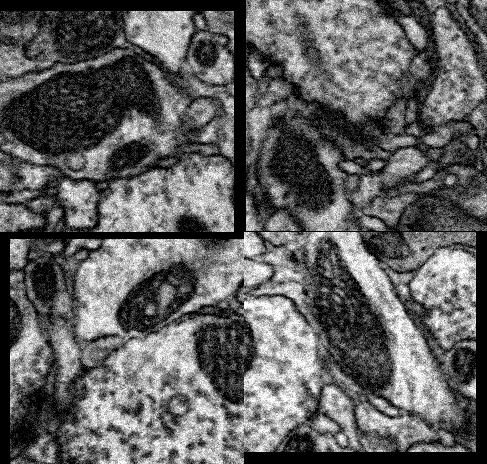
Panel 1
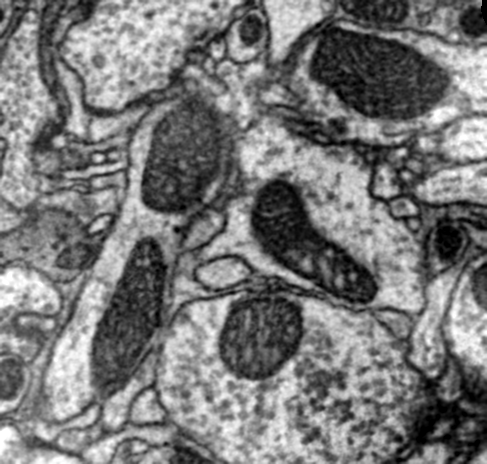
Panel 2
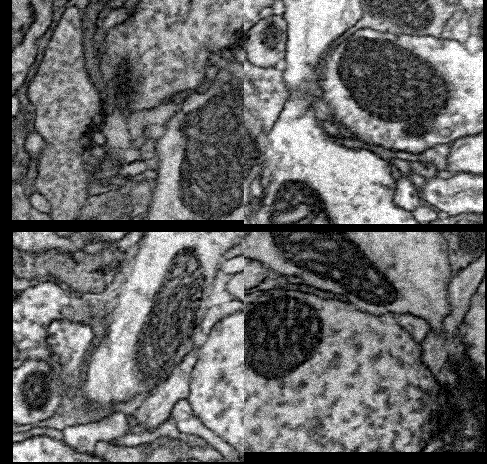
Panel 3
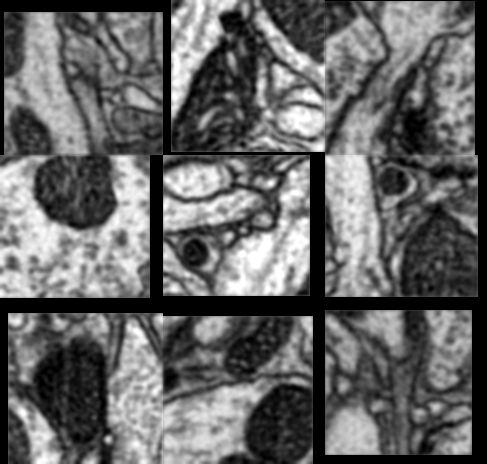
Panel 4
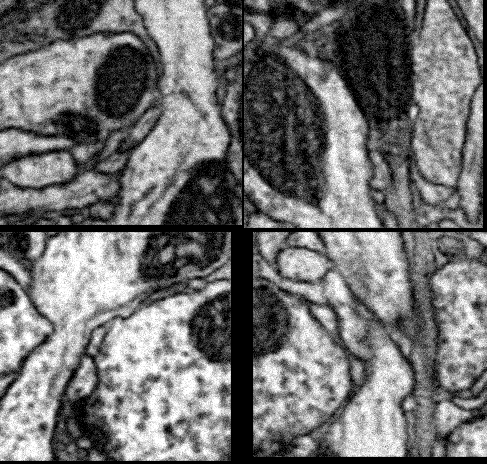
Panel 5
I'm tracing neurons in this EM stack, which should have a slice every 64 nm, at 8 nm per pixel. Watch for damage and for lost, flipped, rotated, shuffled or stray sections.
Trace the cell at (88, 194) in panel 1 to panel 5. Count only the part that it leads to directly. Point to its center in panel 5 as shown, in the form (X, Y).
(103, 210)

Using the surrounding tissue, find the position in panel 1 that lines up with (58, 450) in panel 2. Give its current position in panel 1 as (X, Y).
(424, 440)

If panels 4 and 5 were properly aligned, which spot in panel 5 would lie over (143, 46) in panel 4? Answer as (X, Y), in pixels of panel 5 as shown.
(453, 177)

